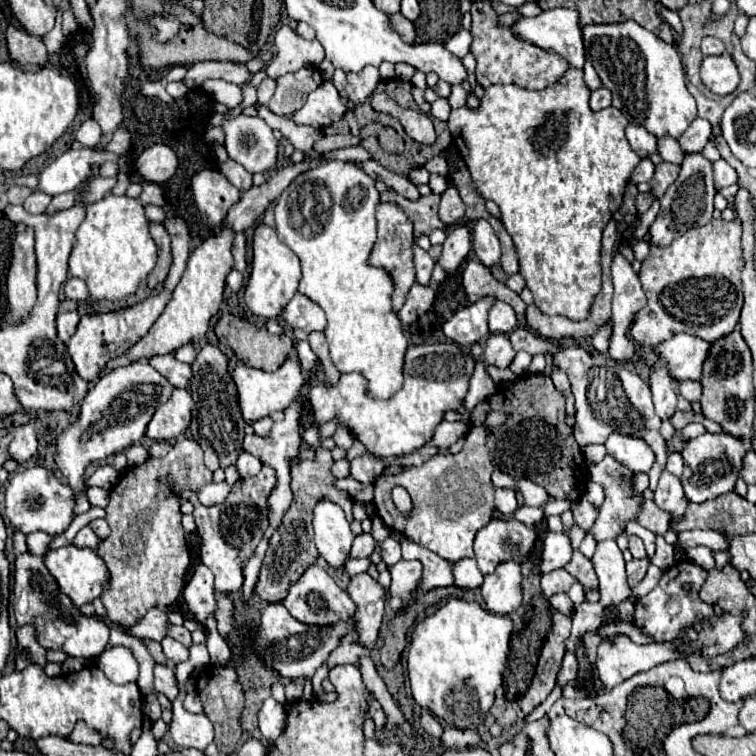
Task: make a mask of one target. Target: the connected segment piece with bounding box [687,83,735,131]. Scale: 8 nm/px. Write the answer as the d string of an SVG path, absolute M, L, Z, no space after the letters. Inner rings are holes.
M689 83L687 87L689 87L691 95L693 95L693 97L695 97L695 101L697 101L699 117L703 117L703 119L711 121L711 123L713 123L713 131L715 131L715 127L717 127L717 125L719 125L719 121L721 121L721 115L723 115L723 111L725 111L725 107L733 101L735 93L725 95L725 97L719 97L719 99L709 99L709 97L705 97L703 93L699 93L699 89L697 89L695 85L691 85L691 83Z

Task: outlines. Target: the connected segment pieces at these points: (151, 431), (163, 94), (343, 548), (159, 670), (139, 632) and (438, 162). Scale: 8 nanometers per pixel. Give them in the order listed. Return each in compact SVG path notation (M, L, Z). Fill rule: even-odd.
M175 389L165 405L159 405L153 413L145 435L153 441L173 441L179 437L191 421L193 399L185 389Z
M149 81L149 83L145 83L143 89L141 89L141 93L147 95L147 97L157 97L157 99L161 99L163 103L169 103L169 105L175 101L175 99L165 91L165 87L163 87L159 81Z
M319 501L313 511L313 529L319 555L329 567L341 569L349 559L349 549L355 539L341 507L331 501Z
M155 665L155 691L163 693L169 701L175 701L179 695L175 671L169 665Z
M149 609L145 613L145 617L141 617L139 621L135 621L131 627L129 627L129 633L133 637L139 637L139 639L153 639L153 641L161 641L165 635L167 635L167 615L159 609Z
M437 155L437 157L429 159L429 161L427 161L427 165L425 165L425 169L427 169L427 171L431 171L431 173L439 173L439 175L447 177L447 161L445 161L445 157L443 157L443 155Z

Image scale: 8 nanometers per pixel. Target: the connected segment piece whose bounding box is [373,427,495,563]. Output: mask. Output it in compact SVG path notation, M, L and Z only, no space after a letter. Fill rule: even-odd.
M471 427L465 435L463 449L455 455L437 455L421 467L411 467L399 475L381 475L375 481L375 509L383 523L409 537L417 545L437 553L439 557L455 563L465 557L473 557L475 533L489 523L495 503L493 503L493 483L491 483L493 463L489 459L489 449L485 443L485 427ZM401 485L409 491L413 499L411 517L403 517L393 501L391 489Z

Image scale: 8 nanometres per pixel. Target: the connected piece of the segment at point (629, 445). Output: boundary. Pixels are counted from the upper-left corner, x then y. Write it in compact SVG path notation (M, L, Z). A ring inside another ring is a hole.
M611 433L605 441L605 449L611 457L625 463L633 471L645 471L647 473L655 461L655 455L649 449L649 445L643 439L631 437L631 435Z

